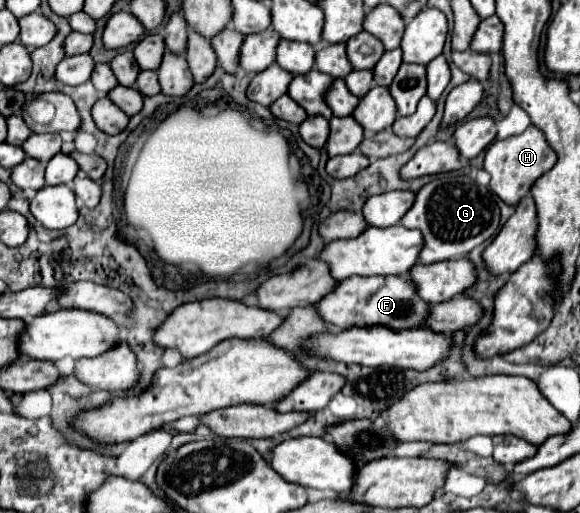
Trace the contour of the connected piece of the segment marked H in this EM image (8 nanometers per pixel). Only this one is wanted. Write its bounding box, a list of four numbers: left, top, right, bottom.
[484,126,556,206]

